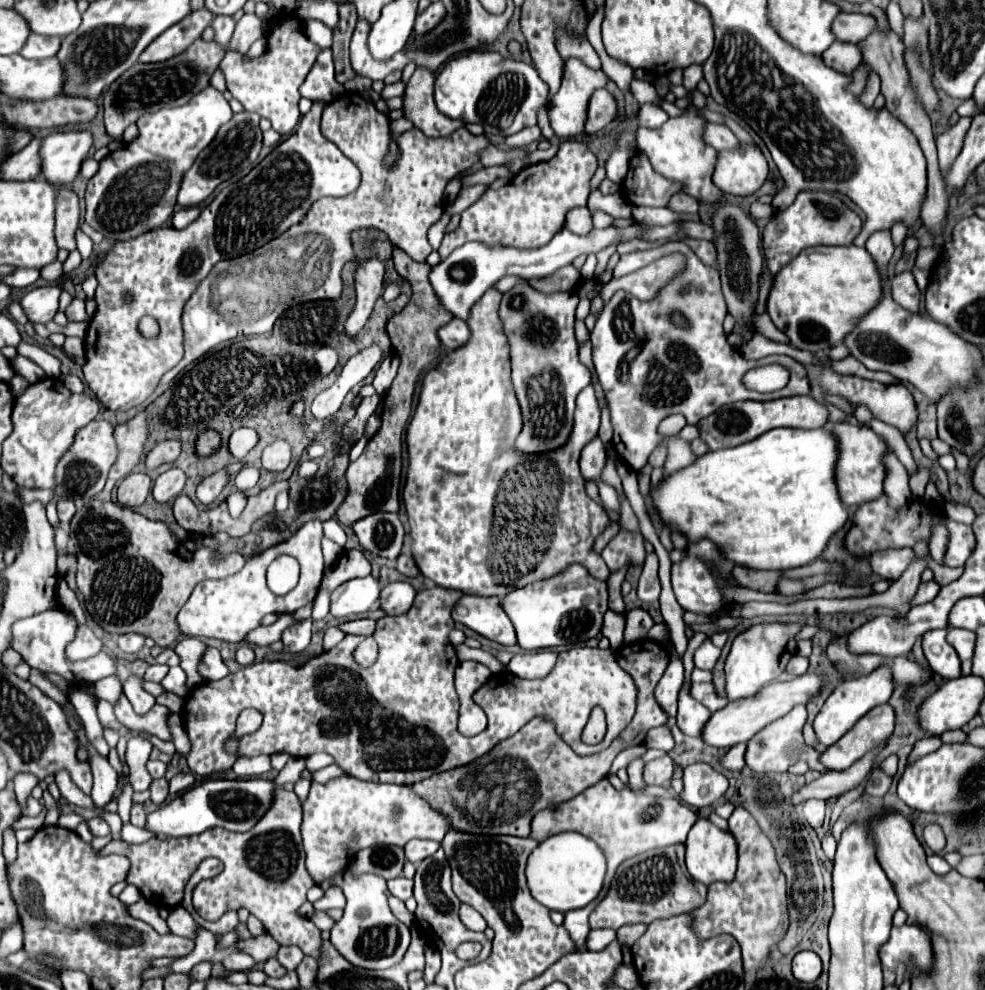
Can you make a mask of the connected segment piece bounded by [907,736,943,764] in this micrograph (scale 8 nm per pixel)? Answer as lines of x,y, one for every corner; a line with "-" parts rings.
929,736
929,738
923,738
923,740
919,740
915,746
913,746
913,750
911,750
911,754
909,754
909,764
913,764
917,758
921,758
921,756
925,756
925,754
929,754
929,752
935,752
939,746
941,746
943,742
941,742
941,738
937,736

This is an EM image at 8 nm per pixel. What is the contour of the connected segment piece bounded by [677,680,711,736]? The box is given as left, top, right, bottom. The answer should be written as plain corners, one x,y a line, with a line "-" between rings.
691,680
683,682
683,688
679,690
679,712
677,712
677,726
687,736
701,736
701,728
709,720
711,712
703,708
693,696
691,696

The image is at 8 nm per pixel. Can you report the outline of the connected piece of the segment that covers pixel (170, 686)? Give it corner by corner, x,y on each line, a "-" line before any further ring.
181,666
171,668
169,674
165,676
165,680
161,684
163,684
163,688
167,692
175,692
179,696
187,696
187,692
189,692
189,688
185,686
185,672
183,672

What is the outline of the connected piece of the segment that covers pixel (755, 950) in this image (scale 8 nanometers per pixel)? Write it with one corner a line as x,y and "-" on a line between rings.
737,806
729,818
729,828
739,846
739,866
731,884
711,884
707,902
691,912
691,928
699,938
713,938
717,934
731,934
743,952
745,970
761,970
771,954
771,948
785,936
789,928
787,912
787,884
775,860
771,840
763,834
755,818

